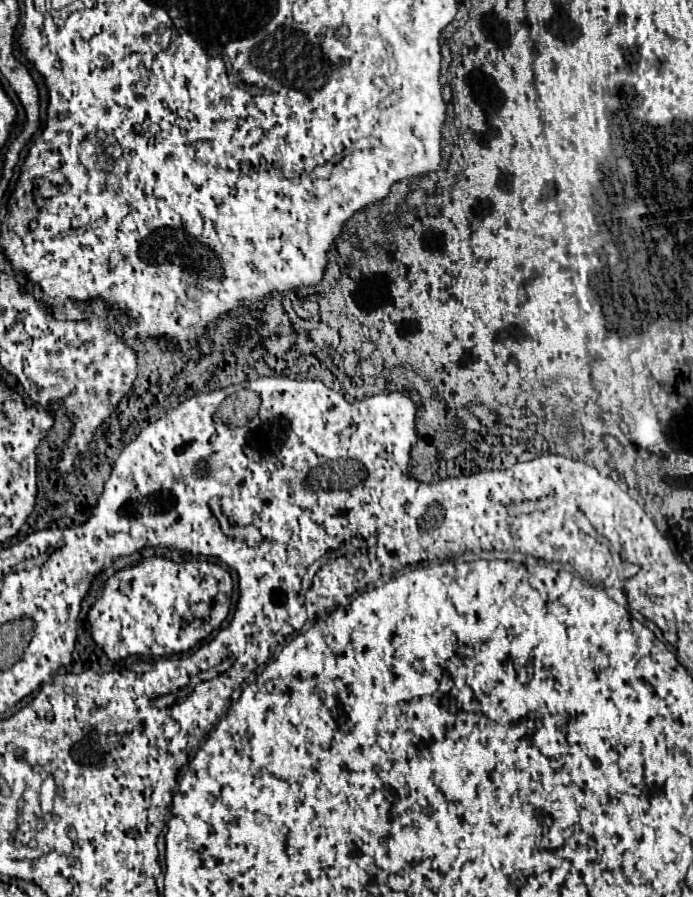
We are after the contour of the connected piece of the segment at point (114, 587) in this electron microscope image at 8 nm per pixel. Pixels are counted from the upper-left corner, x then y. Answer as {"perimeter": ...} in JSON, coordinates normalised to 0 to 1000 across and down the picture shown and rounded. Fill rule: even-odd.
{"perimeter":[[[214,622],[185,635],[167,638],[153,649],[144,669],[139,669],[127,682],[133,711],[162,736],[173,736],[188,729],[266,729],[315,702],[326,691],[335,667],[332,660],[335,644],[319,629],[297,623],[253,628],[237,622]],[[289,671],[303,673],[303,687],[294,691],[286,691],[277,685],[277,676]]]}

